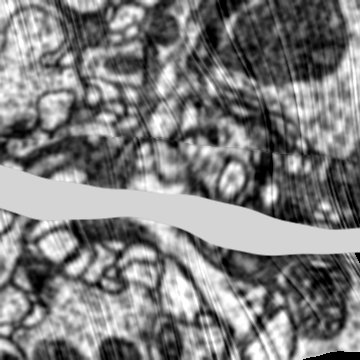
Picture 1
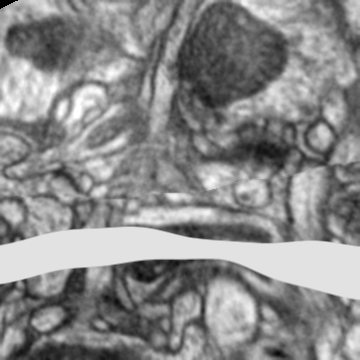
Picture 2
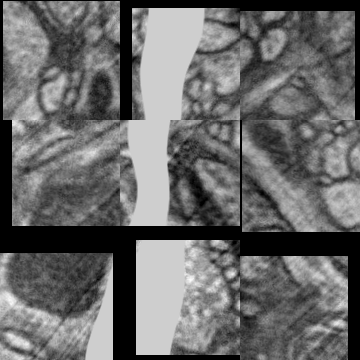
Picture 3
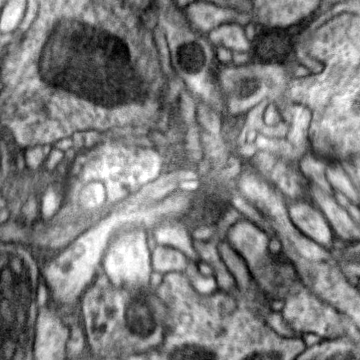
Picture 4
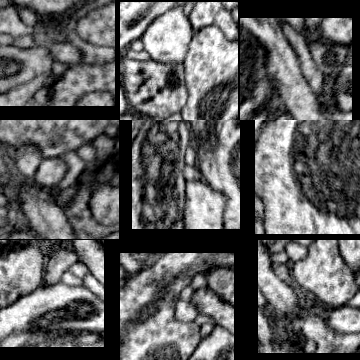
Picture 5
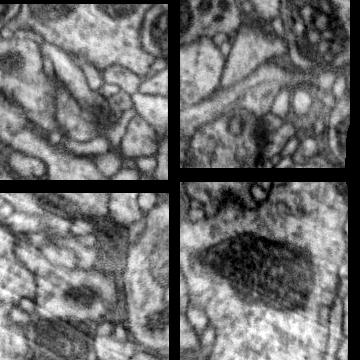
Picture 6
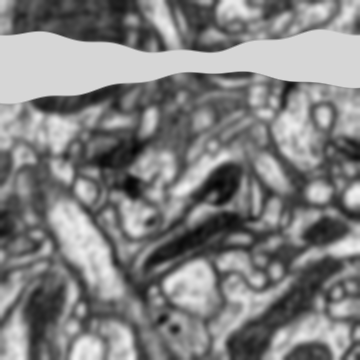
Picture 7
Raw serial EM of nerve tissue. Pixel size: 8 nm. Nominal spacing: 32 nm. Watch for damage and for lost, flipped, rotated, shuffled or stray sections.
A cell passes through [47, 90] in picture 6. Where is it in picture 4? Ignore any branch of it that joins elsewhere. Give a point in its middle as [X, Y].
[303, 312]

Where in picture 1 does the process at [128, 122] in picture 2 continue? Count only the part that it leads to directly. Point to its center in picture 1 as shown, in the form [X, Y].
[122, 65]

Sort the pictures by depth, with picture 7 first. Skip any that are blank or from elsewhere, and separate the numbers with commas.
7, 2, 5, 3, 1, 4, 6

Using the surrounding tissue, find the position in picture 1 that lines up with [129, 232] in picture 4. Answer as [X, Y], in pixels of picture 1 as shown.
[179, 261]

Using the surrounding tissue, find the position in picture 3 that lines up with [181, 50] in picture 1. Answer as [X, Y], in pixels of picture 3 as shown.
[92, 132]

